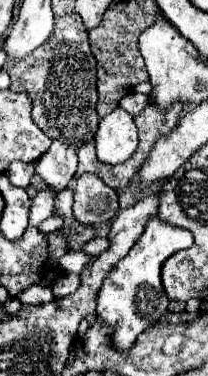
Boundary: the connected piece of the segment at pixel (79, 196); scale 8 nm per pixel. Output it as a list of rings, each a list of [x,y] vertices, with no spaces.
[[[94,174],[74,180],[74,218],[84,226],[100,226],[118,214],[118,194]]]

